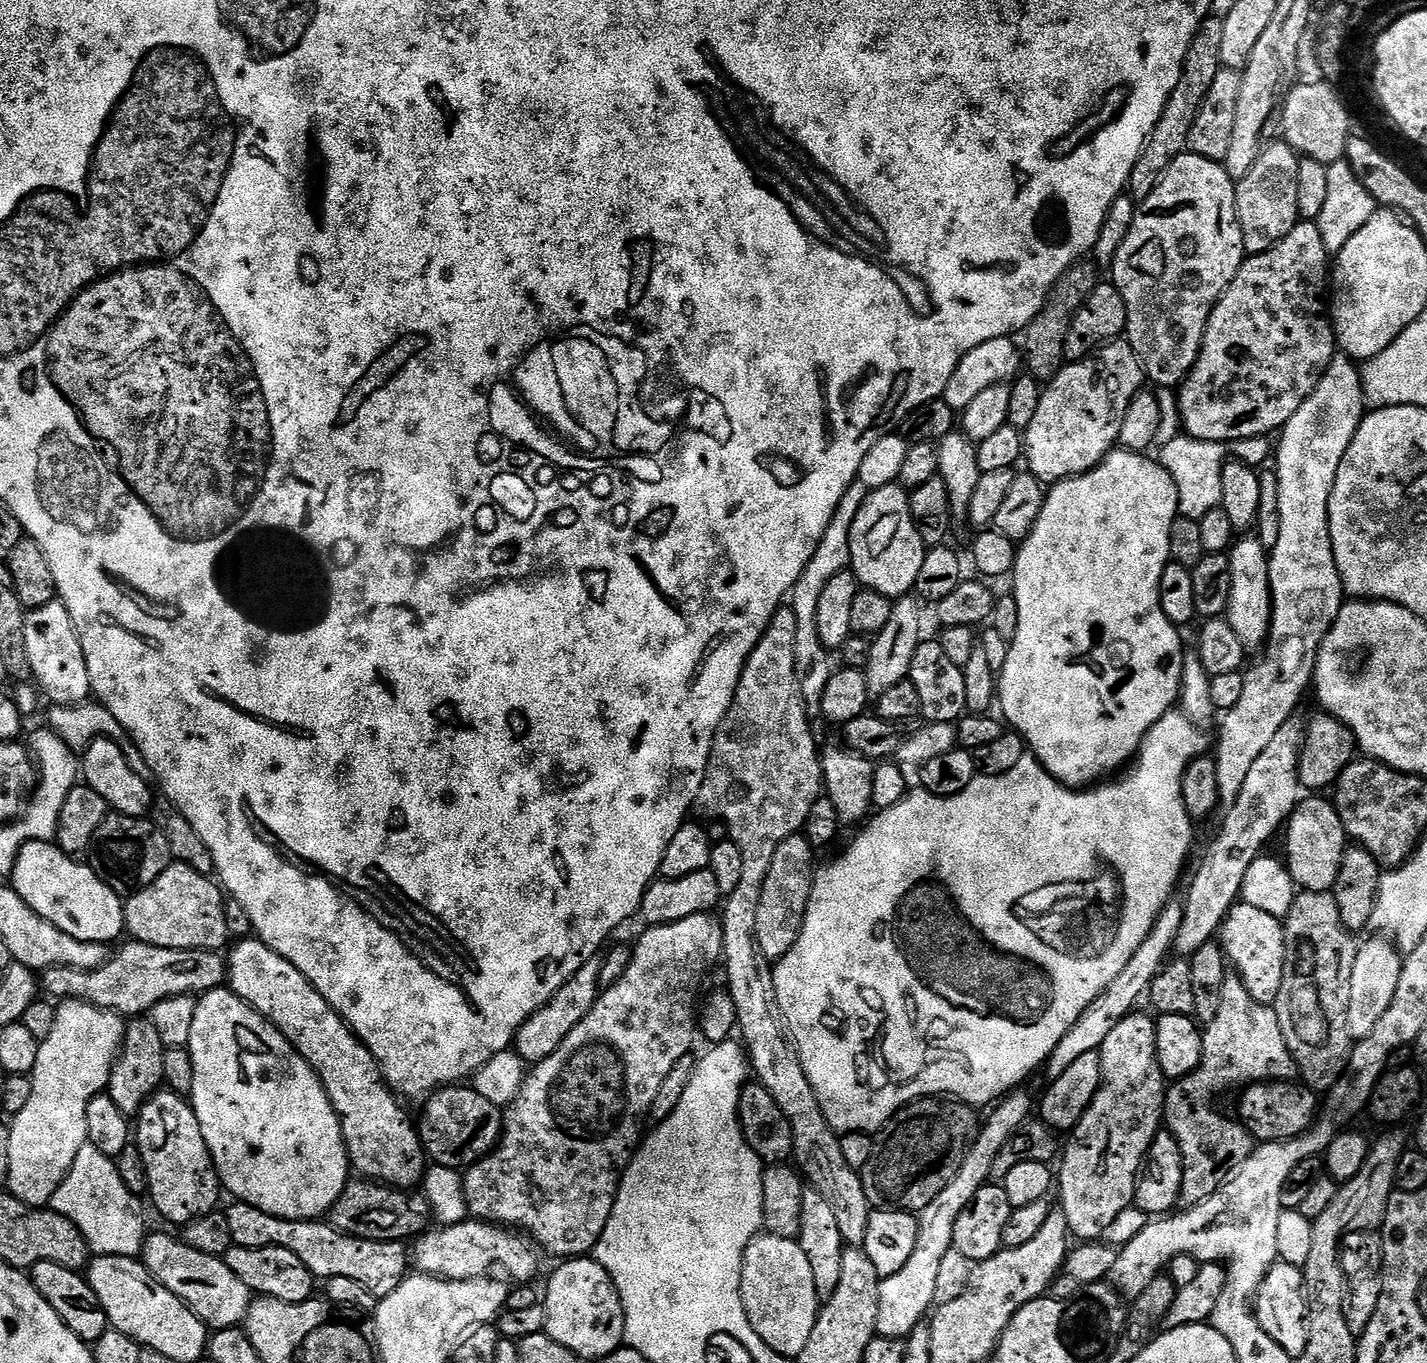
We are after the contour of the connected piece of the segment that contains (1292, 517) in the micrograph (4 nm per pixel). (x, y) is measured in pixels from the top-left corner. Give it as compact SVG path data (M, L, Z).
M1340 354L1333 359L1326 374L1318 382L1314 394L1298 406L1298 414L1286 422L1279 433L1278 443L1274 448L1274 471L1278 478L1278 510L1280 525L1278 526L1278 546L1270 550L1268 573L1270 574L1270 590L1272 591L1272 625L1268 631L1268 642L1262 649L1260 661L1244 672L1246 686L1242 690L1242 698L1234 710L1223 713L1220 724L1220 741L1216 744L1214 759L1218 774L1218 798L1225 809L1232 808L1242 794L1242 786L1257 760L1258 754L1270 746L1274 734L1282 730L1286 721L1293 719L1296 707L1304 696L1304 691L1311 689L1316 674L1316 659L1321 642L1340 613L1340 607L1346 602L1344 583L1338 574L1338 566L1334 562L1334 550L1328 525L1328 507L1330 494L1334 490L1334 482L1338 474L1338 466L1342 466L1342 458L1346 458L1346 450L1350 450L1350 442L1354 442L1354 434L1360 429L1360 422L1366 415L1364 398L1364 381L1359 367L1349 357Z

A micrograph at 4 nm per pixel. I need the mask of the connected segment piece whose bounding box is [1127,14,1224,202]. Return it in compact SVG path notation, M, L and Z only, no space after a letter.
M1216 14L1209 15L1207 20L1194 34L1190 50L1184 59L1182 78L1178 78L1178 86L1174 86L1174 94L1166 102L1166 110L1162 110L1162 118L1158 126L1150 134L1138 162L1128 179L1127 191L1133 200L1145 200L1160 185L1164 172L1179 156L1183 156L1188 147L1188 135L1194 118L1198 118L1198 110L1202 110L1202 102L1206 102L1206 94L1222 67L1222 26L1223 19Z

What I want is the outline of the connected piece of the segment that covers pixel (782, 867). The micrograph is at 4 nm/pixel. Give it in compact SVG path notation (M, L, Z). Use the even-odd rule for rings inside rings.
M797 834L778 846L774 862L770 862L770 874L766 874L766 882L762 886L762 902L758 908L756 927L756 941L769 962L782 959L798 942L812 893L816 856L808 839L803 834Z

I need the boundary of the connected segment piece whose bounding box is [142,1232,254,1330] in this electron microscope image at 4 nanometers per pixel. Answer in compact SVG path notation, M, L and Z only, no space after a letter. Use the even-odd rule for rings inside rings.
M156 1232L145 1239L142 1262L153 1278L162 1282L166 1290L185 1300L209 1329L234 1328L247 1321L254 1293L248 1289L246 1282L242 1282L242 1278L238 1278L238 1274L234 1274L234 1270L230 1270L230 1266L226 1266L221 1257L194 1250L194 1246L187 1244L179 1235Z

